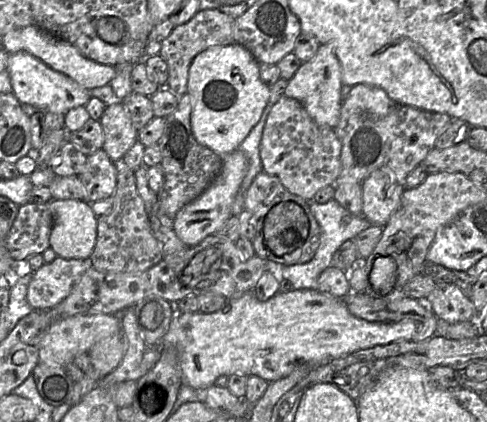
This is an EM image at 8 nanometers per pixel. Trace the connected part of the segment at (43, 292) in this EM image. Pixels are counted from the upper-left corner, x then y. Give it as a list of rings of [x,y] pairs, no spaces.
[[[59,256],[31,272],[27,301],[33,310],[49,310],[70,293],[73,285],[91,266],[89,260],[64,259]]]

